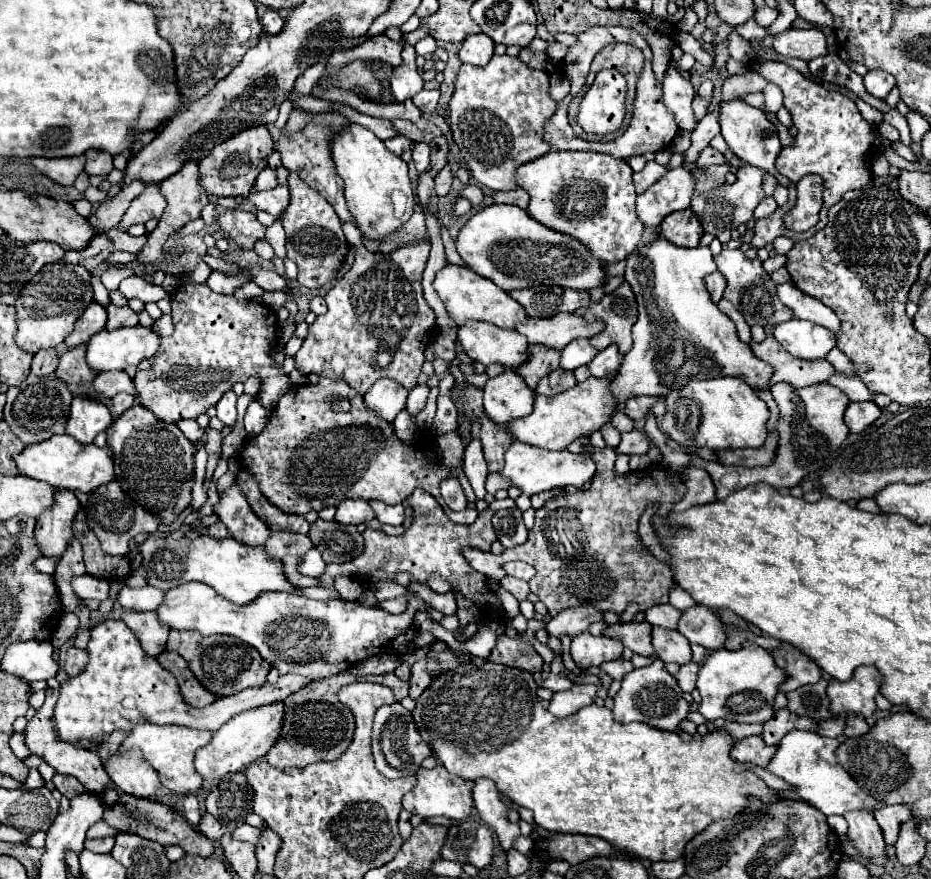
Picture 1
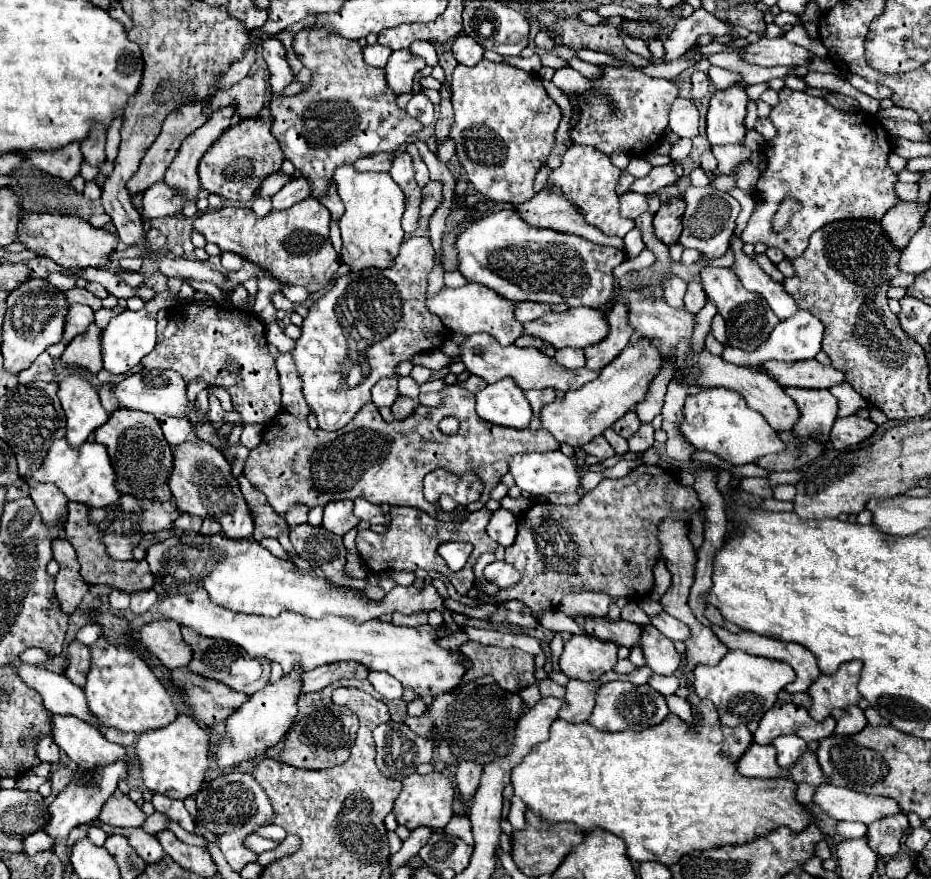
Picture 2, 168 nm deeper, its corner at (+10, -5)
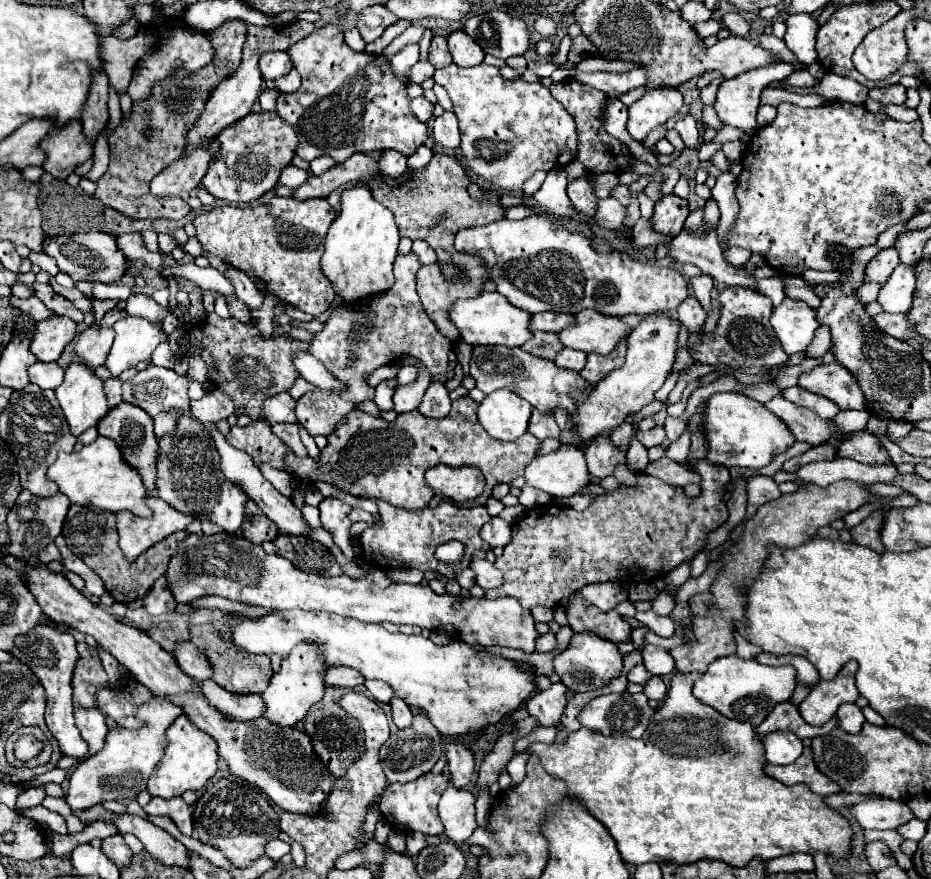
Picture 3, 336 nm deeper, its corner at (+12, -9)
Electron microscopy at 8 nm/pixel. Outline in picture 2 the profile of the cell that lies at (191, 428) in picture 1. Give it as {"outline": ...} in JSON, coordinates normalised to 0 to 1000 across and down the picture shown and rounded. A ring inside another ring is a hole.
{"outline":[[[172,473],[170,480],[172,480],[172,487],[174,487],[183,507],[200,503],[204,491],[206,491],[206,485],[200,478],[191,478],[191,476],[185,476],[185,473]]]}

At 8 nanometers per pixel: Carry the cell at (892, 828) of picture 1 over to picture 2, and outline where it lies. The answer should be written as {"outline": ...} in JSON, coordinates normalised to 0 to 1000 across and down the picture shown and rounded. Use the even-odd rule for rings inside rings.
{"outline":[[[971,926],[952,928],[932,940],[932,960],[943,974],[960,974],[967,967],[971,944],[975,944],[975,931]]]}

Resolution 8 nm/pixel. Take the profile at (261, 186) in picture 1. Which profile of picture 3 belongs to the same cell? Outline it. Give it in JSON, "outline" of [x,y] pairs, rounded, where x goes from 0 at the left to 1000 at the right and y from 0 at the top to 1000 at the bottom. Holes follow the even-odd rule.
{"outline":[[[307,189],[303,193],[303,200],[301,200],[301,207],[303,212],[309,212],[309,214],[320,214],[320,209],[324,209],[327,205],[331,203],[331,196],[318,191],[318,189]]]}

